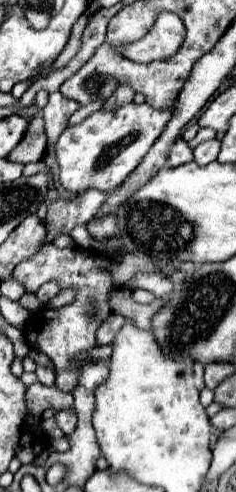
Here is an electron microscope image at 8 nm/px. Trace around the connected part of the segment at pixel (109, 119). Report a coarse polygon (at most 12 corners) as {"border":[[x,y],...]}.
{"border":[[127,103],[67,127],[61,185],[111,193],[175,107]]}

